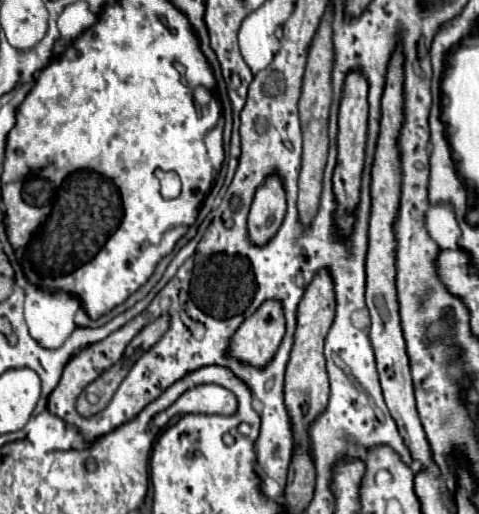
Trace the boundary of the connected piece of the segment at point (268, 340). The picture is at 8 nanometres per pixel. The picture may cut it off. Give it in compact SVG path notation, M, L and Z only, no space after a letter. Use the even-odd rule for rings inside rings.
M265 301L231 337L229 357L257 369L267 367L285 335L285 317L281 303Z

